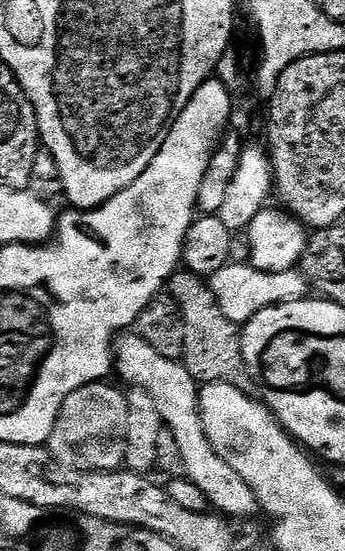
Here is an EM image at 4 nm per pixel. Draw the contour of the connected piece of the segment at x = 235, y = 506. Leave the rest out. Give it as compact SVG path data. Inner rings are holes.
M125 332L115 342L115 370L121 373L123 381L129 382L130 387L138 386L151 392L151 400L155 400L155 408L159 408L162 423L175 436L179 452L183 452L185 477L199 484L210 507L233 520L258 513L259 503L247 480L243 480L243 476L239 476L239 472L235 472L235 468L231 468L215 448L211 448L207 432L203 432L199 384L191 372L187 372L185 365L178 359L159 356L159 352L155 352L155 348L151 348L140 334Z

